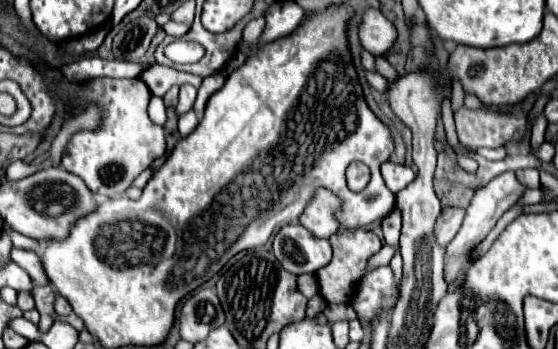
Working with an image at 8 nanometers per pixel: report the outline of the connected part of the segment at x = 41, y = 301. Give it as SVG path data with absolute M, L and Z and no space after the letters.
M51 285L45 287L35 287L31 291L33 299L35 299L35 309L41 313L41 323L39 329L41 333L45 333L45 329L53 323L53 299L55 299L55 291L51 289Z

